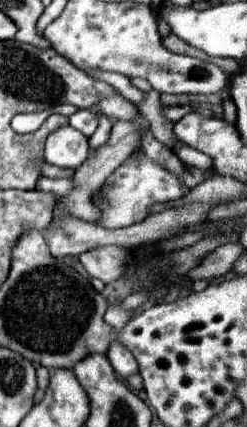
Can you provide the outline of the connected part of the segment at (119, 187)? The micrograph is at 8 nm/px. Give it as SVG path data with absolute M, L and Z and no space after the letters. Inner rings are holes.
M140 154L134 160L128 158L122 166L118 166L114 170L114 174L106 180L106 184L110 184L112 188L100 190L100 194L106 198L108 204L100 206L102 216L98 220L98 224L104 228L124 228L124 226L132 226L134 222L142 222L146 218L146 210L152 204L178 200L184 194L188 194L188 188L184 188L182 182L174 174L170 174L168 170L158 166L156 162L148 160L146 154Z

